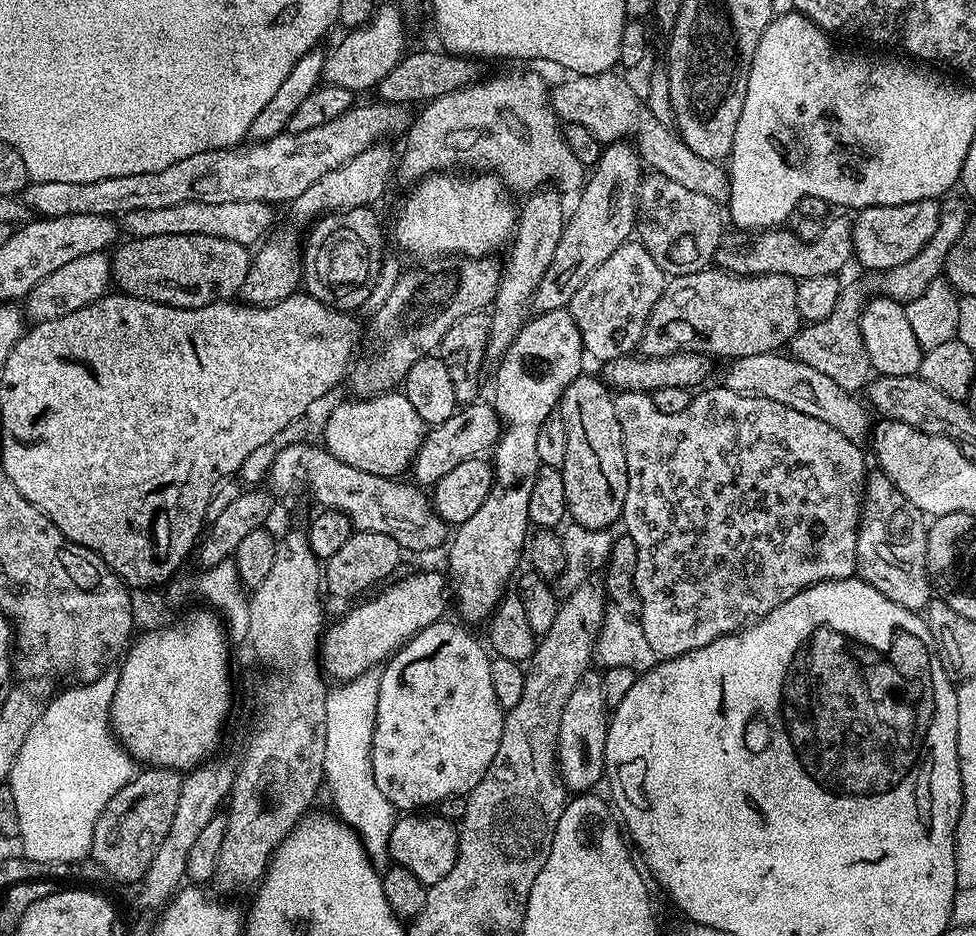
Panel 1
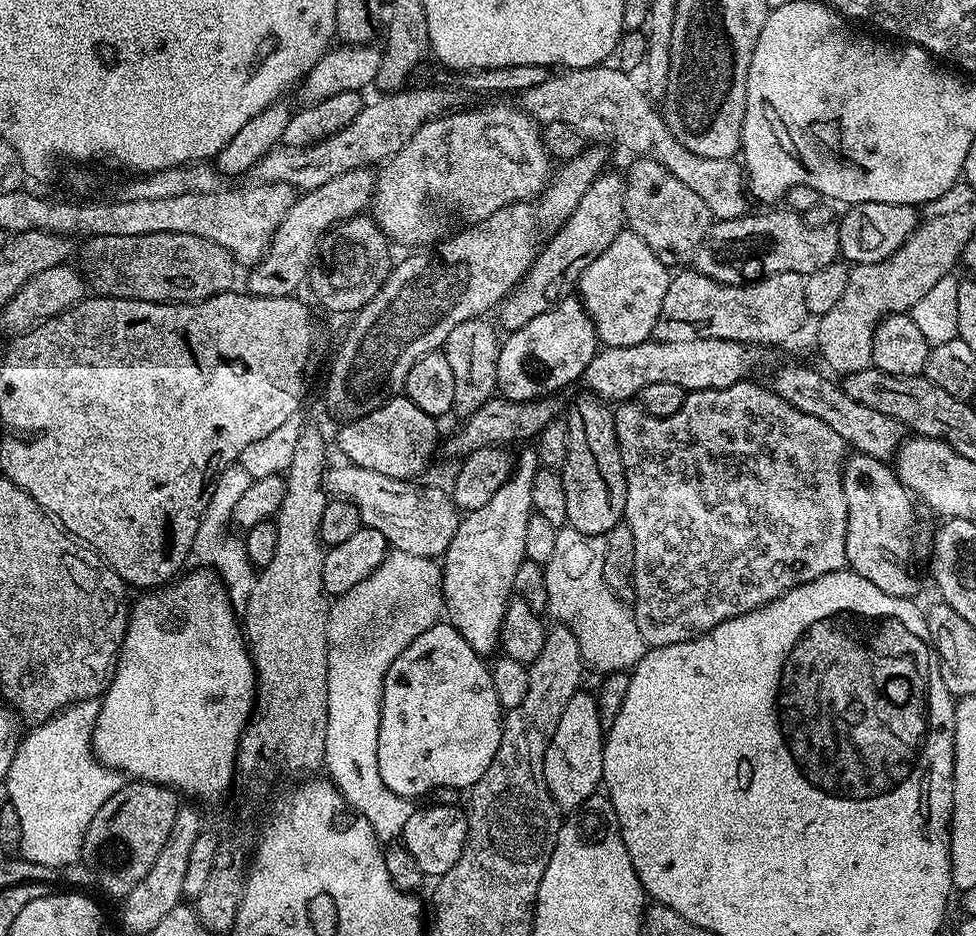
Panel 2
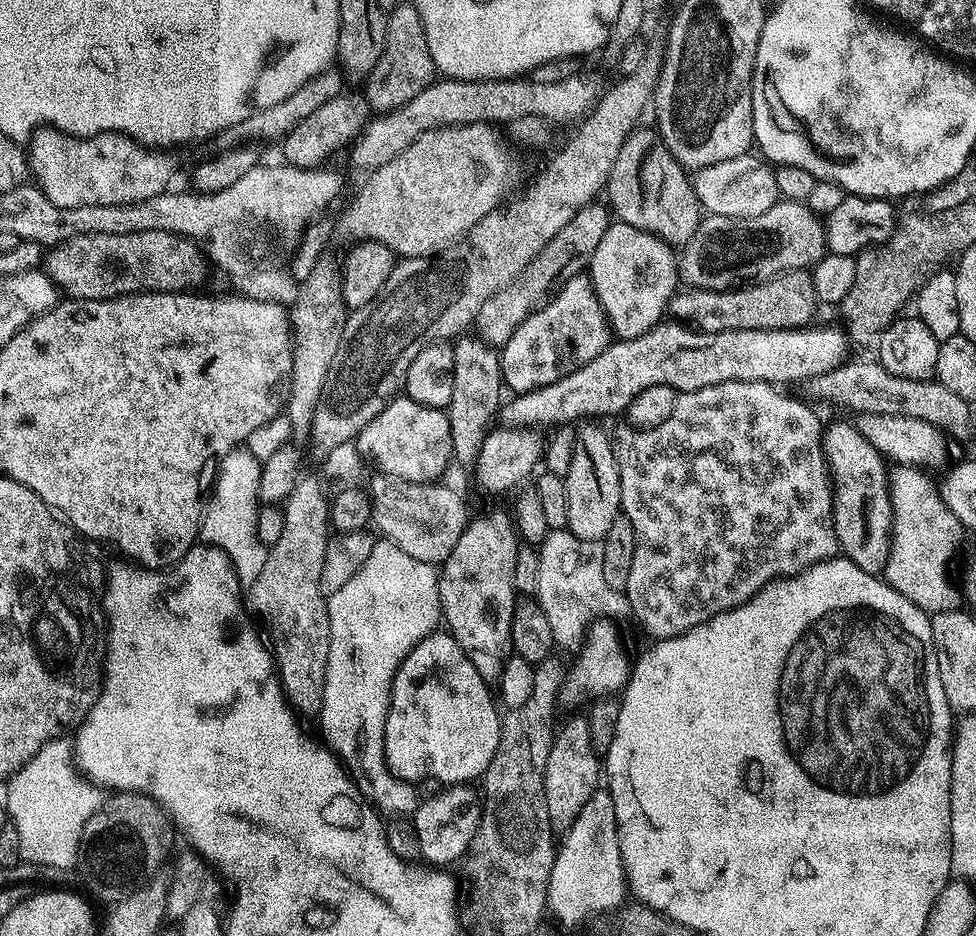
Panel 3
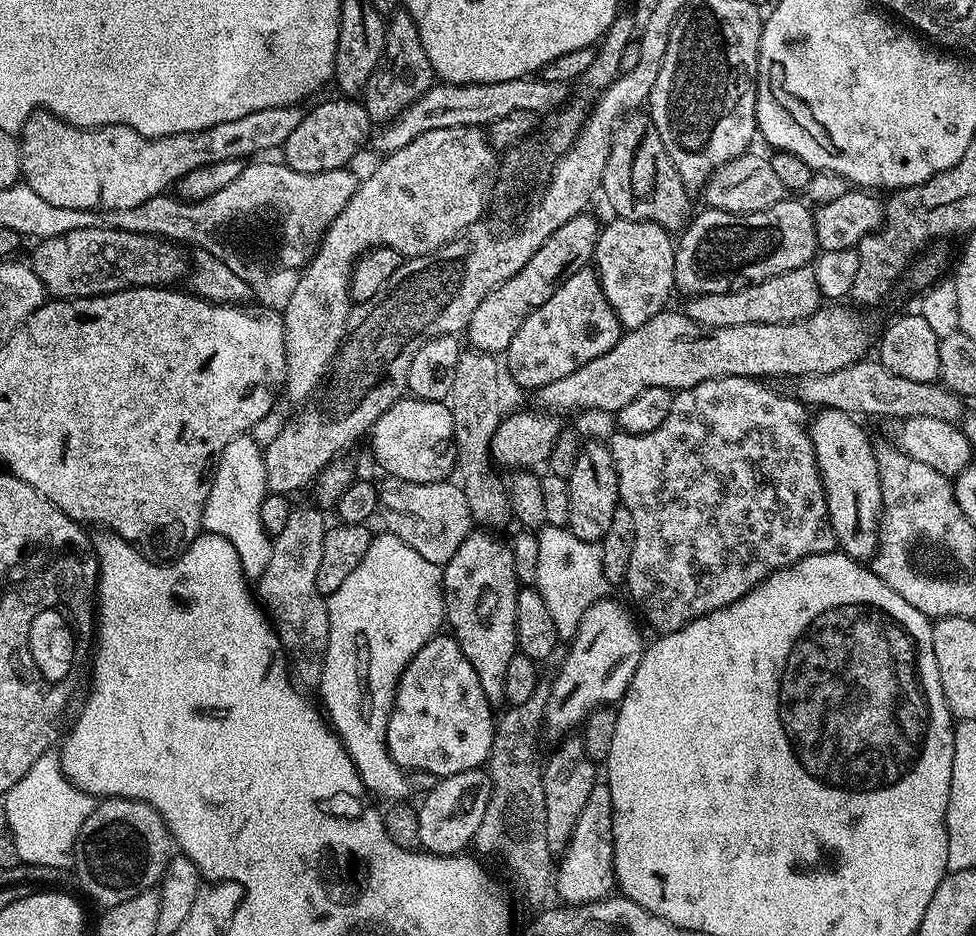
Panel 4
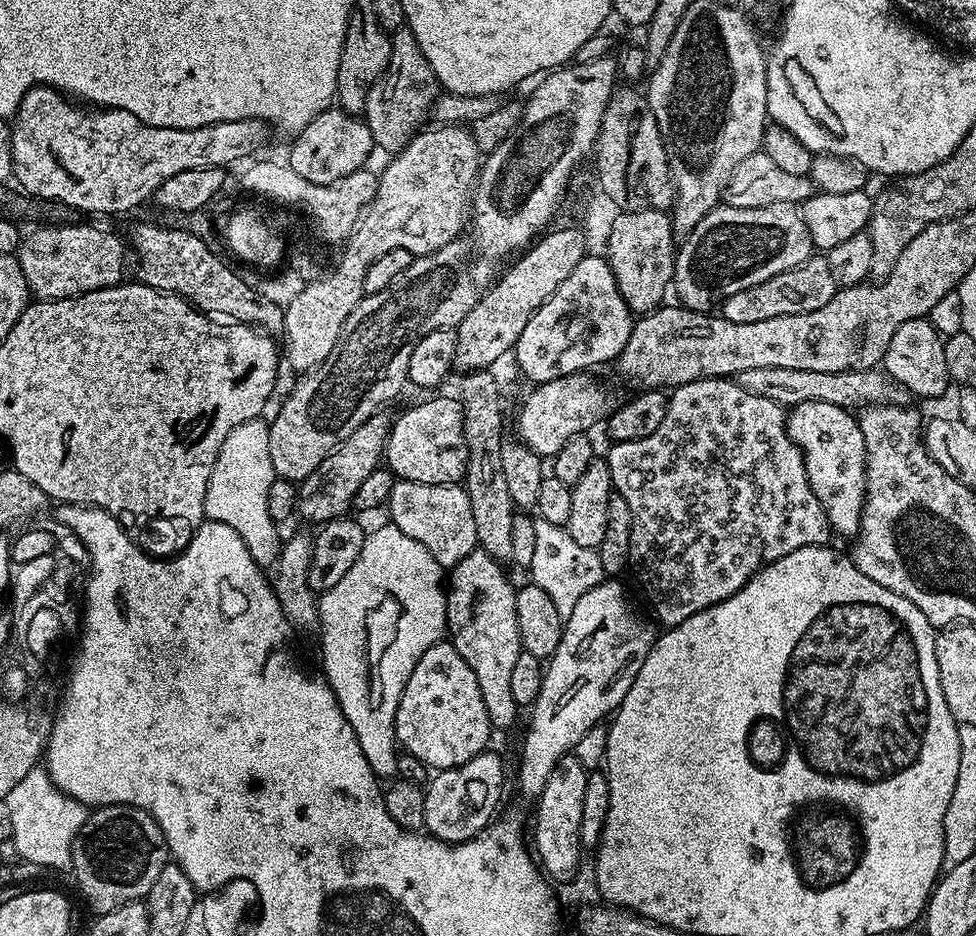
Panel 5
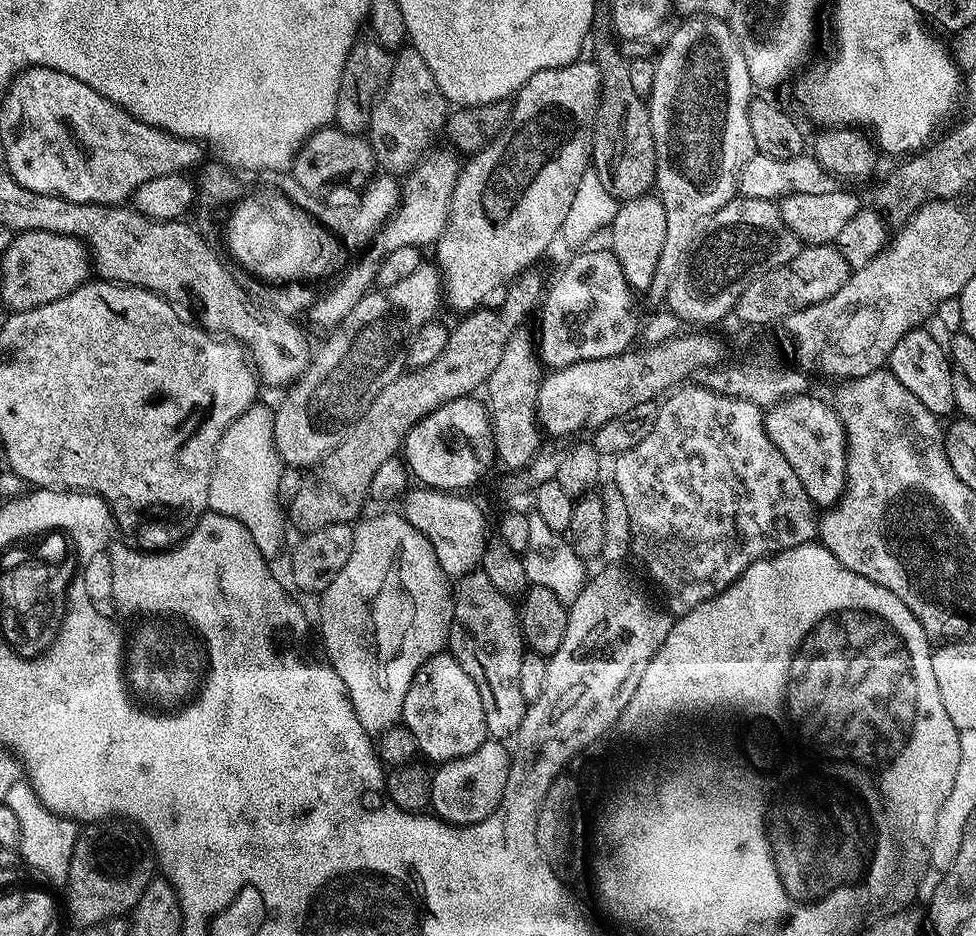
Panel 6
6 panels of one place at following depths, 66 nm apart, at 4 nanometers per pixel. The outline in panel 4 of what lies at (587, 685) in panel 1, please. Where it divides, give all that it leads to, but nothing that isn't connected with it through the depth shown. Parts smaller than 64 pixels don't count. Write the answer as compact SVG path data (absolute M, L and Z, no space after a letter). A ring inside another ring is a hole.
M568 734L556 748L552 757L547 757L542 768L544 777L544 797L546 798L546 842L550 842L550 850L554 854L563 853L568 847L568 840L574 834L574 826L578 826L578 814L590 795L590 790L598 782L596 776L597 761L588 757L583 739L576 734Z

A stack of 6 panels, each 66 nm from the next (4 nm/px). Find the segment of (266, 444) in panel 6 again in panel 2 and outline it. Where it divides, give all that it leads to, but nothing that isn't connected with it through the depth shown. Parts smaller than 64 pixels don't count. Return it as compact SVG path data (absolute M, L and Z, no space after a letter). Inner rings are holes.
M229 466L217 475L214 481L214 489L207 497L204 505L204 513L200 516L198 534L194 534L194 542L190 553L191 559L200 566L211 566L220 580L226 586L228 597L232 599L232 606L237 613L243 614L246 610L246 602L250 598L250 590L254 590L258 572L253 568L250 558L246 554L243 543L232 536L227 536L228 528L232 524L234 506L238 503L238 498L242 498L242 493L250 479L246 470L239 466Z

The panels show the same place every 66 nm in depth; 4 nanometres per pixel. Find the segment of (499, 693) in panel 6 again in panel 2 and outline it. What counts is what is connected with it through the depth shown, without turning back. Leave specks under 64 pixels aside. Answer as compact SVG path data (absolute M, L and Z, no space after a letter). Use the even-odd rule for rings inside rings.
M535 447L525 448L528 449L521 456L515 457L512 477L500 487L498 494L494 494L494 498L490 498L486 506L467 513L461 519L458 530L442 557L442 587L447 623L453 624L458 634L462 634L466 642L470 642L472 649L485 658L491 657L500 648L502 618L506 614L508 601L514 596L514 574L518 574L518 566L522 566L526 558L526 526L533 515L530 486L534 486L534 474L542 465Z

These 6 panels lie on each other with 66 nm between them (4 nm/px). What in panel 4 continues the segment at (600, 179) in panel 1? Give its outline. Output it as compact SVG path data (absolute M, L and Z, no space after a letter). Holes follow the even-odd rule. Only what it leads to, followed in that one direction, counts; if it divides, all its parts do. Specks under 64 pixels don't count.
M588 215L570 218L566 226L554 230L554 234L546 238L542 250L538 250L538 254L534 254L534 258L530 258L530 262L526 262L526 266L522 266L518 274L514 274L514 278L502 282L502 286L490 290L490 294L486 294L482 302L478 302L478 310L474 310L466 329L466 337L472 343L469 345L475 351L507 353L514 334L518 334L528 313L545 304L555 294L558 285L566 282L566 278L578 274L578 270L593 263L602 224Z

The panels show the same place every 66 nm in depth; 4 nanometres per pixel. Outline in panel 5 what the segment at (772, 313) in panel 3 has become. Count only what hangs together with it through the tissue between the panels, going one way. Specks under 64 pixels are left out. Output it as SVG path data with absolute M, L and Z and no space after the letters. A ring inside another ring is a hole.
M814 254L796 268L786 270L782 274L774 274L774 278L770 278L758 286L738 290L738 294L730 294L725 298L723 304L719 305L718 312L724 319L739 324L766 322L766 318L782 318L818 310L818 306L826 306L826 302L830 302L830 298L834 298L837 290L838 285L827 259L823 255Z

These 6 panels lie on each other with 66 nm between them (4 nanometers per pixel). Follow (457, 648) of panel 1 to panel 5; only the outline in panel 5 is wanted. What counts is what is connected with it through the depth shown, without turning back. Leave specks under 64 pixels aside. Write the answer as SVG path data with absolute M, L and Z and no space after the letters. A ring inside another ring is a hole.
M451 642L430 646L414 674L402 690L396 715L396 743L405 753L420 759L429 770L443 770L462 766L489 747L488 739L494 735L490 718L486 714L486 702L482 702L482 690L474 670L466 666L466 658L458 654Z

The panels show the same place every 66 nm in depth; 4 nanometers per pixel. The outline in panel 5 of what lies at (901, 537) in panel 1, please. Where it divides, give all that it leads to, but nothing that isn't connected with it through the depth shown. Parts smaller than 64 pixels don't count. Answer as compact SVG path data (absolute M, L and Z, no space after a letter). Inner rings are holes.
M802 402L787 413L788 437L800 447L808 471L810 490L818 498L828 519L829 529L840 536L852 538L860 531L860 519L866 496L866 450L862 442L859 419L849 409L830 406L830 402Z

